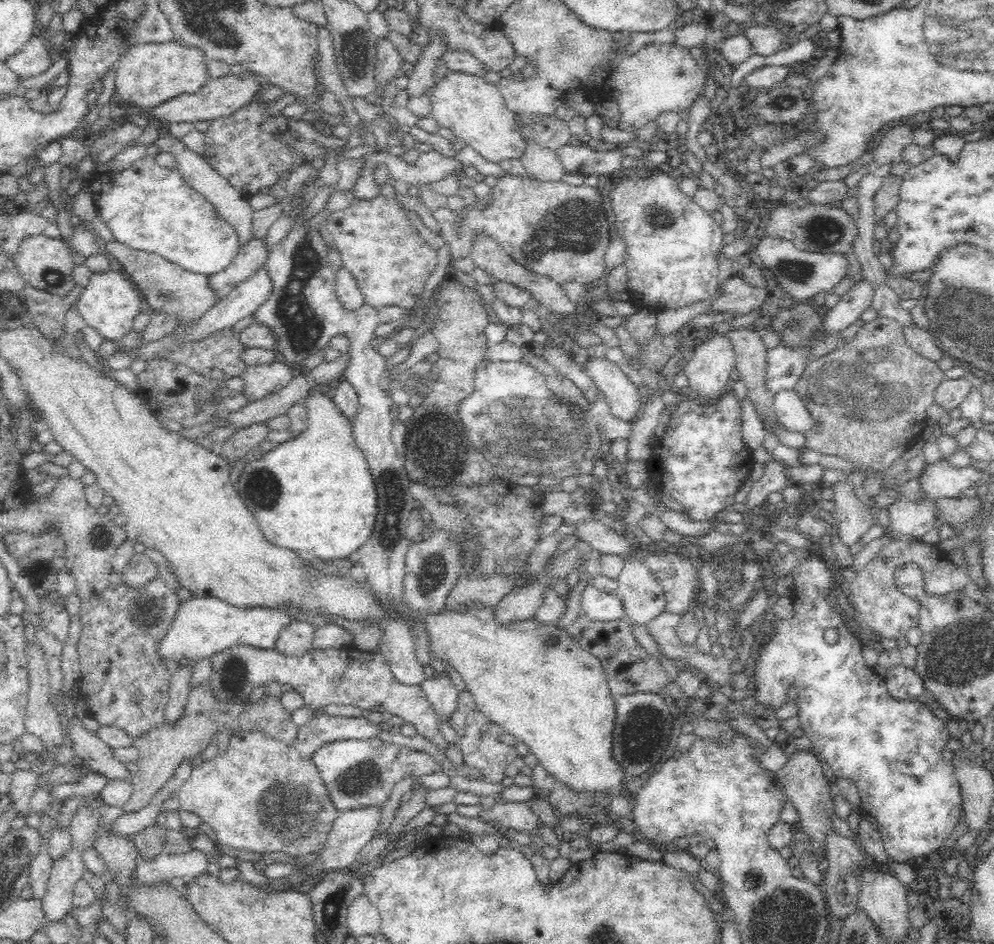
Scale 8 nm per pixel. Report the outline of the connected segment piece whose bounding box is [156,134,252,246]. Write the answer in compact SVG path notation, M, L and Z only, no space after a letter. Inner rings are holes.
M170 134L168 136L160 136L156 140L156 144L162 148L162 152L170 152L176 156L178 160L178 170L182 172L182 176L186 178L186 182L190 186L194 186L202 196L206 196L206 200L210 200L214 204L214 208L218 210L218 214L222 218L226 218L230 224L234 224L236 232L238 232L238 240L242 246L246 246L250 240L252 240L252 208L248 204L248 196L244 196L242 192L238 192L228 180L224 180L208 162L206 158L186 150L184 146L180 146L180 142L176 138L172 138Z

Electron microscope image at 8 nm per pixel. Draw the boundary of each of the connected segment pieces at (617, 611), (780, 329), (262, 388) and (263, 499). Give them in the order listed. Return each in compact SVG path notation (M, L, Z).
M590 582L582 594L580 594L580 606L582 614L586 614L592 622L608 622L608 620L622 620L626 618L624 614L624 604L618 598L618 594L606 594Z
M800 304L798 308L790 308L790 310L784 310L780 312L774 320L772 320L772 330L776 330L780 336L782 336L782 342L784 344L800 344L808 334L812 334L820 322L822 322L822 316L826 314L826 306L818 308L816 306L816 312L804 304Z
M276 360L270 364L262 364L262 366L248 366L244 370L242 378L244 378L242 394L250 402L256 402L256 400L284 388L292 378L292 370L284 362Z
M312 394L304 402L304 406L308 408L310 418L308 430L290 442L282 442L264 458L252 460L240 474L236 488L254 512L254 516L258 518L258 524L262 526L266 538L272 544L296 550L298 554L304 554L310 560L348 558L350 554L354 554L354 550L358 550L358 546L362 546L368 540L370 530L374 526L374 480L368 470L368 462L354 440L352 422L346 422L346 418L338 412L334 402L322 394Z

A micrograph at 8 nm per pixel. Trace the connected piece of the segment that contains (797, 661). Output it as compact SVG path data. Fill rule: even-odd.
M810 554L794 572L792 600L796 616L790 620L776 620L776 636L764 642L762 654L758 658L754 682L758 686L758 700L774 710L782 708L790 698L786 690L794 684L798 686L798 704L800 704L800 728L814 744L816 758L826 766L830 778L852 780L860 792L862 810L868 812L880 826L880 836L886 848L886 854L894 862L908 862L912 866L926 864L930 854L938 854L944 842L954 834L956 824L962 814L962 790L956 776L954 762L946 762L942 752L950 740L948 724L938 720L932 714L932 708L920 704L918 700L898 702L894 700L884 686L884 678L876 674L862 658L862 642L858 632L844 626L842 616L832 612L826 604L826 592L834 588L834 570L826 566L820 554ZM834 628L838 640L830 644L826 640L826 630Z

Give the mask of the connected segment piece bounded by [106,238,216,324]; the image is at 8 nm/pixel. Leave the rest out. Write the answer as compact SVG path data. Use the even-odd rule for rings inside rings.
M114 238L112 242L106 244L106 252L124 266L126 274L130 274L130 280L138 286L138 290L142 290L142 294L146 296L146 302L148 302L148 312L176 314L176 316L180 316L180 324L184 324L184 322L202 318L216 304L206 276L182 270L178 264L174 264L172 260L166 260L164 256L160 256L156 252L128 246L126 242L122 242L118 238Z

